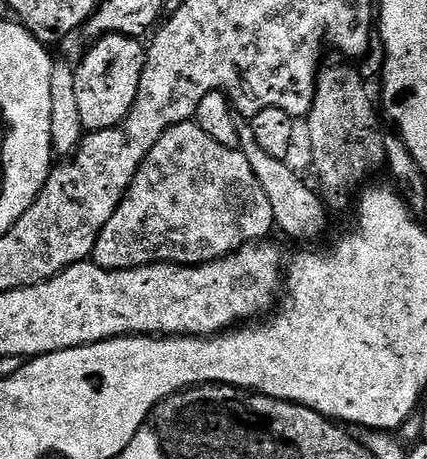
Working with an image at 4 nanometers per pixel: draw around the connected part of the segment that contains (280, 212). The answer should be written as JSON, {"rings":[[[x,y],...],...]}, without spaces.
{"rings":[[[239,116],[236,117],[235,123],[237,124],[237,136],[241,136],[239,149],[243,151],[245,160],[249,160],[249,168],[253,168],[253,176],[257,176],[257,180],[261,180],[261,189],[265,191],[269,205],[273,208],[273,220],[276,227],[280,231],[283,229],[291,238],[317,237],[327,226],[327,210],[323,207],[324,199],[321,197],[320,191],[314,185],[311,187],[290,166],[292,164],[290,161],[277,156],[268,156],[261,149],[261,144],[257,144],[257,140],[253,140],[253,128],[248,119]]]}

